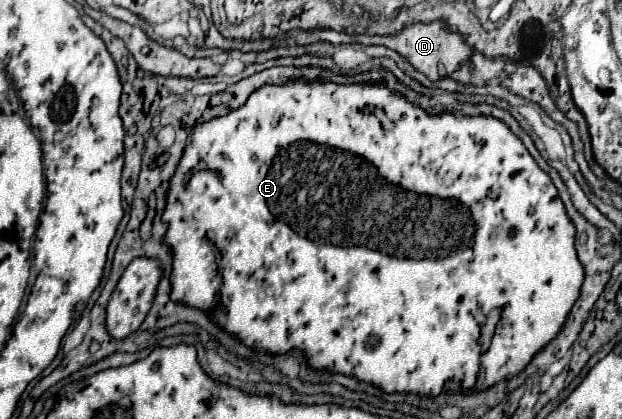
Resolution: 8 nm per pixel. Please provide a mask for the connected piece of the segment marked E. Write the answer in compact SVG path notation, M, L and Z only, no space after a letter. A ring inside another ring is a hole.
M295 80L285 86L259 88L249 96L245 106L227 116L197 124L191 138L193 142L185 148L177 172L171 178L167 208L163 212L163 222L169 224L165 242L173 248L173 300L185 300L185 304L205 310L215 320L219 318L217 324L233 332L247 346L263 348L265 352L299 348L307 354L313 368L331 368L333 372L371 382L385 392L417 392L427 396L439 396L443 392L469 394L519 374L557 336L557 328L561 328L569 308L573 308L573 300L577 300L585 270L573 248L573 224L565 216L551 178L537 166L507 124L497 118L429 116L403 96L389 92L383 84L339 86L333 82ZM493 308L501 308L501 318L493 330L489 350L481 354L481 326Z

